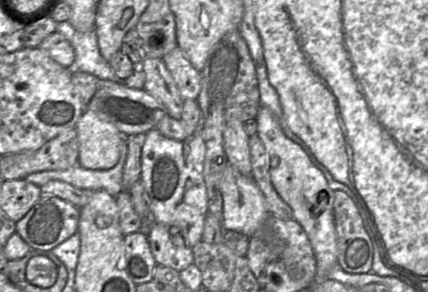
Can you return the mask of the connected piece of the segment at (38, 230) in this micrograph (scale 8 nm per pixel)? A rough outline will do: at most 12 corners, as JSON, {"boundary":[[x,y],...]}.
{"boundary":[[41,194],[16,222],[31,249],[51,251],[78,230],[80,208]]}

